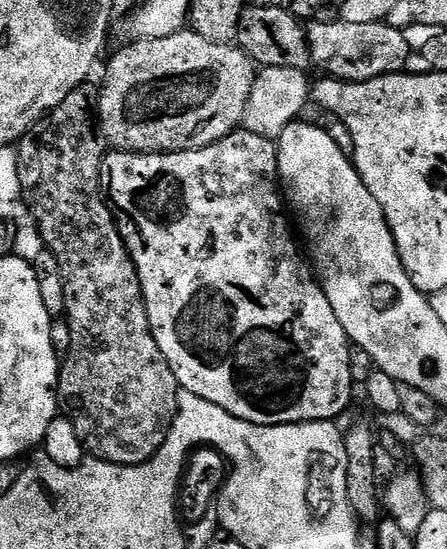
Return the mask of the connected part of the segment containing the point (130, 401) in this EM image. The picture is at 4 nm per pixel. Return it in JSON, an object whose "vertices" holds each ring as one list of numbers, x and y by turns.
{"vertices":[[92,83,82,84,74,91,70,91,70,95,66,95,66,99,62,99,62,103,57,109,52,110,27,135,20,138,16,162,18,163,22,200,27,205,28,212,42,235,47,252,56,256,56,261,60,264,60,273,64,276,64,313,68,316,65,318,70,327,70,343,66,346,65,353,68,354,65,357,63,354,62,364,58,369,59,412,72,422,78,439,95,460,108,461,111,465,141,465,149,461,150,458,155,457,156,452,166,443,168,433,172,429,172,423,176,420,178,386,174,371,170,371,170,363,166,363,162,351,158,351,158,343,154,343,154,335,150,331,150,323,146,315,138,271,135,263,132,262,131,255,128,253,126,243,122,239,120,229,116,226,116,218,112,216,112,210,109,202,106,200,105,186,100,180,102,167,104,166,106,145,100,134,99,107,100,89,97,86,92,86]]}

